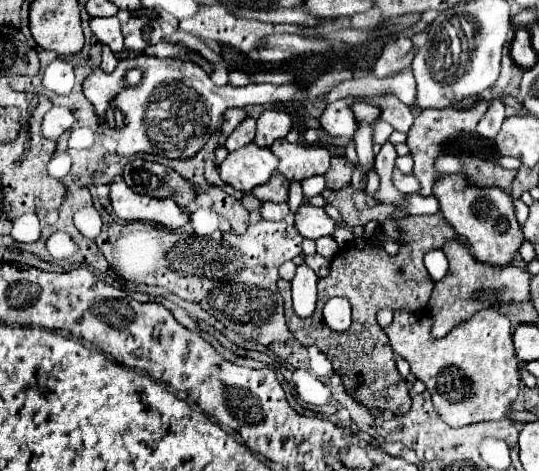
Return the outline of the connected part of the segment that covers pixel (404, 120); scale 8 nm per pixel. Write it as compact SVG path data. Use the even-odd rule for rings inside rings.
M385 94L385 96L375 96L375 98L367 98L367 100L373 100L373 104L377 102L379 108L381 108L381 118L385 122L389 122L395 130L399 132L409 132L415 116L411 112L409 106L405 106L401 100L397 100L395 96L391 94Z

